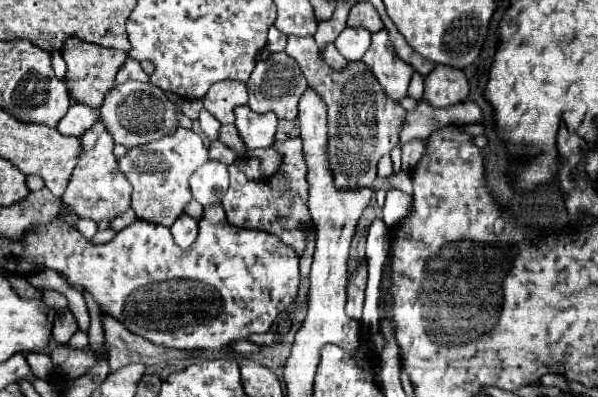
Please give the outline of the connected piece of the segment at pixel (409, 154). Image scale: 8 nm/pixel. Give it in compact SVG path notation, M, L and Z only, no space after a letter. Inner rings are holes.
M414 140L410 144L404 144L402 146L402 170L410 172L422 154L424 154L424 140Z

